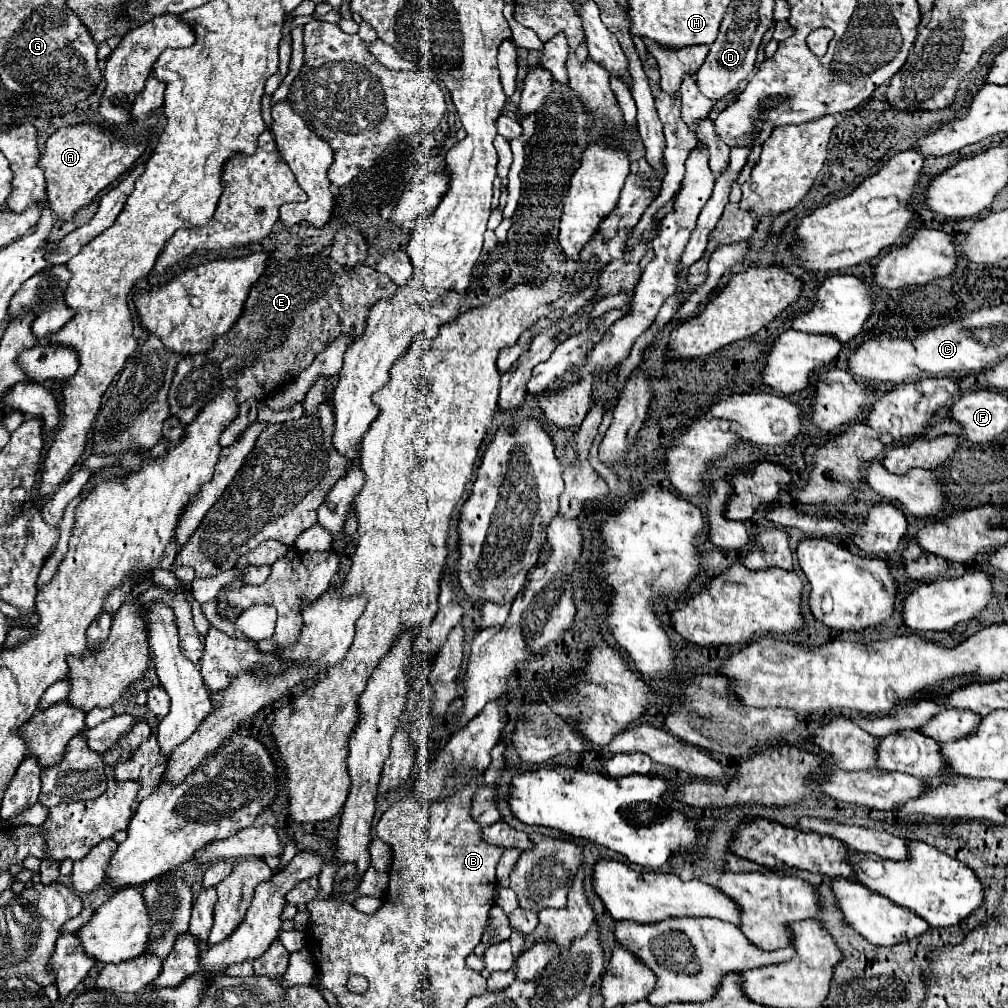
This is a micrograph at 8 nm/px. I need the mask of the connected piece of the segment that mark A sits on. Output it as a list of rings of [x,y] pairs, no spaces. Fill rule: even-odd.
[[[93,124],[59,128],[53,136],[49,136],[45,144],[45,154],[37,162],[45,170],[47,196],[55,216],[61,222],[73,222],[77,210],[91,204],[91,200],[103,188],[107,188],[123,172],[127,172],[133,162],[143,154],[143,150],[145,142],[113,138]]]

